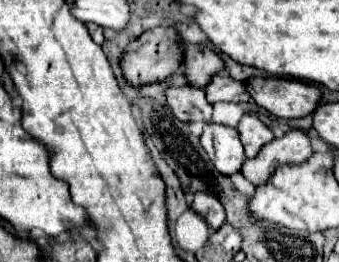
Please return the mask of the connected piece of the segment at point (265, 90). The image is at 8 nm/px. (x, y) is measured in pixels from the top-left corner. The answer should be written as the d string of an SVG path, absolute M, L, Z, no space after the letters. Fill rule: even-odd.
M253 78L247 84L251 98L277 118L303 118L313 114L321 100L321 90L289 78Z

